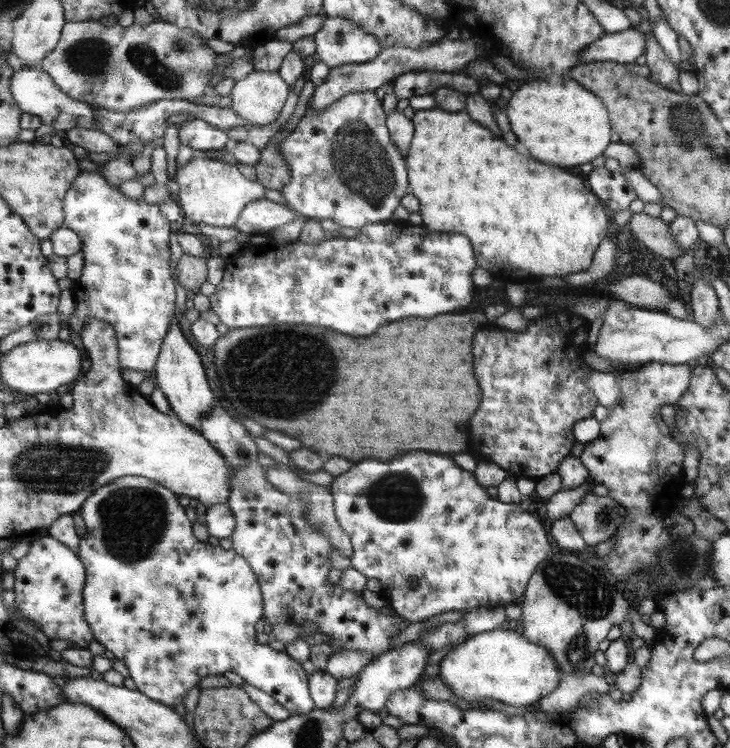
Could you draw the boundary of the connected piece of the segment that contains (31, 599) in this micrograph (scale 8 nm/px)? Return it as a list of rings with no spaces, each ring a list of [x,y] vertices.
[[[49,535],[30,544],[25,558],[15,569],[15,606],[26,619],[34,621],[48,641],[71,640],[74,646],[88,649],[95,640],[93,630],[85,620],[85,565],[68,546]]]

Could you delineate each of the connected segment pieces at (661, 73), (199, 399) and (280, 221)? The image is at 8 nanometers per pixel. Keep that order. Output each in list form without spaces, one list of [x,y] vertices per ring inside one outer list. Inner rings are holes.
[[[653,32],[644,33],[646,35],[646,50],[644,54],[648,60],[647,64],[650,67],[650,76],[648,80],[654,83],[659,83],[671,92],[681,93],[679,86],[679,68],[675,66],[658,41]]]
[[[174,317],[174,323],[170,323],[169,333],[165,342],[162,343],[161,354],[157,358],[155,376],[156,386],[166,395],[166,399],[172,407],[172,414],[186,425],[198,428],[200,419],[212,411],[210,406],[214,404],[214,392],[210,390],[210,382],[206,378],[206,370],[202,366],[200,354],[192,348],[188,338],[182,334],[176,317]]]
[[[264,198],[246,204],[238,214],[234,227],[244,234],[263,235],[296,219],[294,211],[290,211],[286,205]]]

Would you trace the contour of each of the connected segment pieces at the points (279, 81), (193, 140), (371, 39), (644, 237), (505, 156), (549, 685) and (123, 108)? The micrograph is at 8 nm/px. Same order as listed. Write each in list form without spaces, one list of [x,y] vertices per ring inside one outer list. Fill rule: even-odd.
[[[253,71],[233,87],[230,107],[251,126],[266,126],[279,118],[290,87],[278,72]]]
[[[193,119],[185,121],[179,131],[180,144],[190,146],[196,152],[205,150],[222,150],[226,146],[226,132],[216,129],[205,121]]]
[[[326,16],[322,28],[313,37],[315,54],[330,69],[346,64],[370,63],[382,52],[377,37],[344,17]]]
[[[633,213],[628,224],[631,234],[647,249],[661,258],[675,260],[678,256],[683,258],[684,252],[676,238],[670,234],[670,226],[660,217],[653,217],[646,213]]]
[[[441,108],[416,111],[413,121],[415,127],[412,144],[410,145],[409,155],[406,157],[408,168],[410,168],[410,184],[413,188],[411,193],[420,200],[419,213],[423,219],[423,226],[427,229],[434,228],[434,232],[458,232],[464,236],[470,236],[470,240],[474,240],[474,252],[478,250],[478,254],[474,256],[477,260],[477,266],[488,270],[492,276],[497,276],[505,281],[513,281],[522,283],[526,278],[532,276],[544,276],[545,280],[552,278],[552,282],[556,279],[565,278],[567,274],[574,272],[584,272],[590,268],[594,253],[598,250],[600,242],[607,238],[606,230],[608,230],[608,215],[604,214],[604,206],[598,202],[598,198],[588,192],[588,188],[582,184],[580,178],[572,173],[568,174],[562,170],[562,167],[546,166],[536,162],[534,158],[520,158],[516,154],[516,150],[512,146],[508,146],[506,142],[502,142],[498,136],[494,136],[488,128],[480,126],[478,122],[474,122],[467,114],[466,110],[462,111],[445,111]]]
[[[502,629],[470,636],[454,646],[439,666],[438,676],[452,689],[453,700],[466,701],[467,708],[479,707],[484,699],[510,706],[533,705],[558,688],[562,674],[544,645],[534,644],[518,632]]]
[[[154,20],[147,26],[134,23],[128,27],[118,23],[105,25],[100,21],[69,22],[65,24],[58,46],[45,57],[39,68],[48,73],[61,92],[73,100],[84,101],[92,108],[104,108],[110,112],[132,112],[134,108],[156,100],[188,100],[205,95],[219,56],[207,43],[208,40],[202,39],[194,29],[162,20]]]

